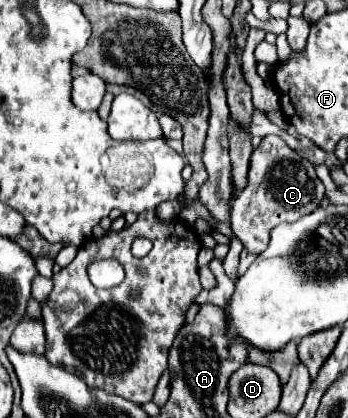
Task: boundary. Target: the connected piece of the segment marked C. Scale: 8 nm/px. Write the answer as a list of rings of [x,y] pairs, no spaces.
[[[264,136],[250,156],[248,184],[232,204],[230,224],[242,246],[252,254],[262,253],[268,246],[270,230],[282,222],[294,222],[318,208],[324,198],[324,184],[316,176],[314,166],[298,156],[280,136]]]

